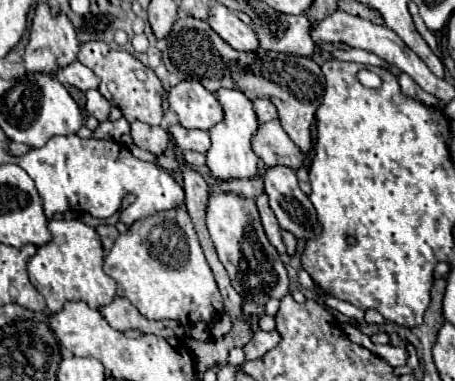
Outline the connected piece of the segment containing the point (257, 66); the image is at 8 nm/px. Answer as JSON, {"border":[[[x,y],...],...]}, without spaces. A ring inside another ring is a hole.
{"border":[[[179,16],[173,26],[173,34],[167,38],[163,60],[167,70],[177,74],[179,80],[197,80],[213,94],[221,88],[231,88],[241,90],[249,100],[271,100],[279,112],[283,130],[303,154],[309,152],[311,124],[325,90],[321,68],[311,58],[277,52],[265,52],[265,56],[259,52],[239,52],[231,48],[217,32],[213,32],[207,22]],[[247,78],[253,78],[253,82],[247,82]]]}

